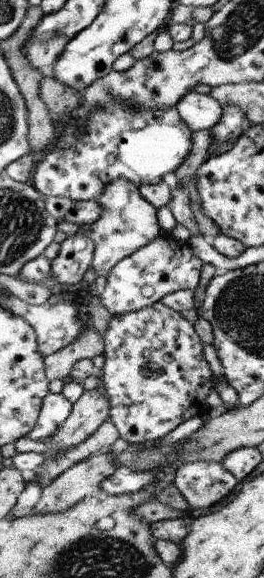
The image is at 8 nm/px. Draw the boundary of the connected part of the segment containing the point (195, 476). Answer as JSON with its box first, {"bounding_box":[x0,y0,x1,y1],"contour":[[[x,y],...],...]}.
{"bounding_box":[174,462,238,509],"contour":[[[191,462],[182,465],[175,474],[174,483],[186,497],[190,509],[211,509],[235,489],[238,479],[222,463]]]}

